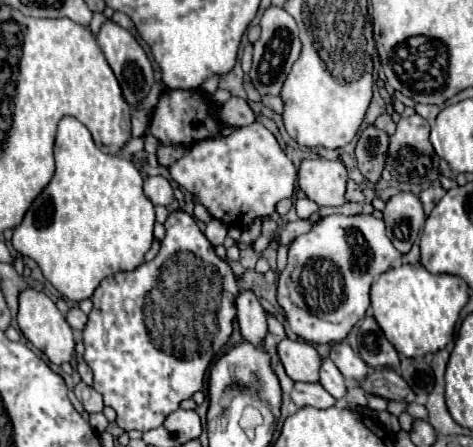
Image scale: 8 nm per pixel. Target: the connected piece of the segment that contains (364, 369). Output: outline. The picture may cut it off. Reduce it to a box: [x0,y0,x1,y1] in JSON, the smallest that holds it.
[329,342,369,380]

